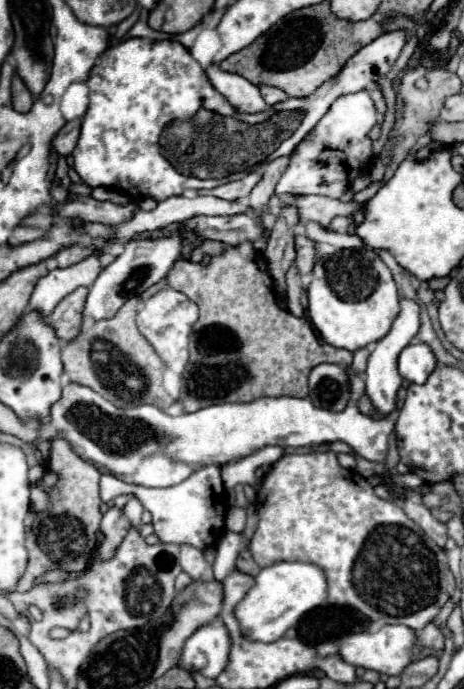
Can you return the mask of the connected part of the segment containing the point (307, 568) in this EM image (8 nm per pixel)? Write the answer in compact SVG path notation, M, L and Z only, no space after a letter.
M281 561L259 571L259 575L255 577L255 585L235 605L233 613L239 621L245 639L273 643L281 639L285 631L291 629L307 611L323 605L325 599L327 599L327 583L323 571L317 565Z

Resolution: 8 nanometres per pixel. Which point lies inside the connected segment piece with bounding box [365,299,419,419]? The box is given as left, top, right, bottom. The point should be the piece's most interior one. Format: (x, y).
(383, 380)

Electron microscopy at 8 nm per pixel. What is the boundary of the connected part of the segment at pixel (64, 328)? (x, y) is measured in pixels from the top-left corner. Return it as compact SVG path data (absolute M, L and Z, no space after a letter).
M81 287L75 289L73 293L69 293L53 311L51 315L51 327L55 329L59 339L67 339L73 341L79 331L81 331L81 313L85 307L85 297L87 297L89 289Z

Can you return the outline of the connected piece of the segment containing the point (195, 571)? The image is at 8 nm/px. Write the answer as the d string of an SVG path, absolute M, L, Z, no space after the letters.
M181 545L181 567L195 581L211 581L211 563L205 561L201 549Z

